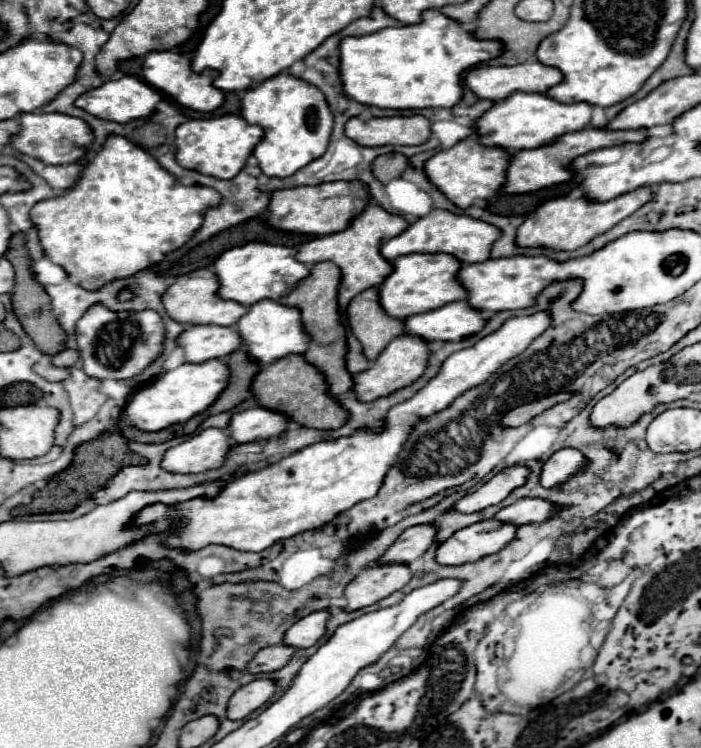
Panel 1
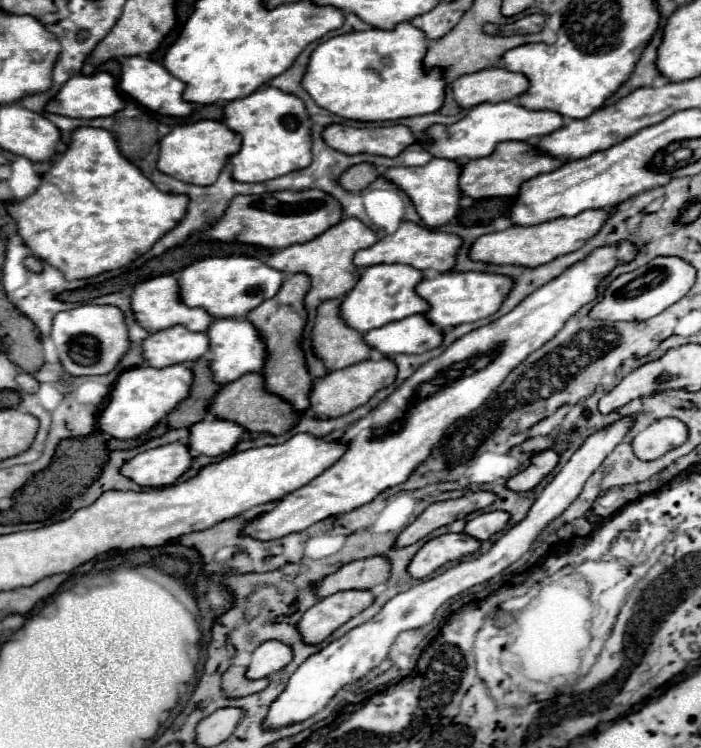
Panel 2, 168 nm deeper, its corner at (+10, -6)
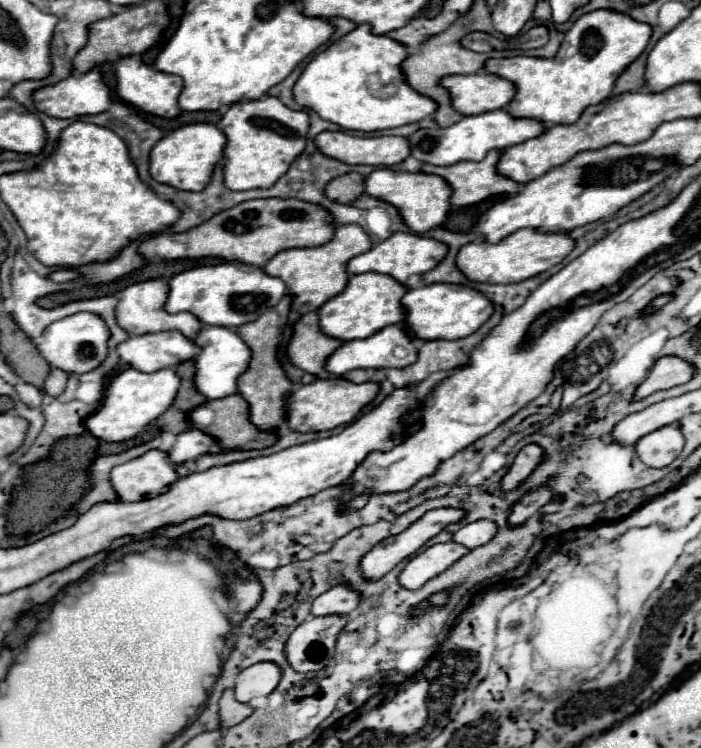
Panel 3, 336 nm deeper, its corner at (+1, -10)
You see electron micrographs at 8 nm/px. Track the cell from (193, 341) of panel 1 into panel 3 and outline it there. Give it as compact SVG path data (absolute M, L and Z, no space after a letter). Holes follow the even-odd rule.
M153 332L153 334L143 334L143 336L129 336L117 346L117 354L121 362L129 364L131 368L139 372L157 372L161 368L173 368L177 362L185 362L193 358L193 342L185 338L181 332Z

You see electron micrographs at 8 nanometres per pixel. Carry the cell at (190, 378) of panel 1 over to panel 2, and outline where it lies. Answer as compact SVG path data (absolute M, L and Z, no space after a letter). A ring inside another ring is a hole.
M174 364L168 368L136 368L126 370L116 380L110 400L98 418L102 432L114 438L128 440L136 438L150 428L154 428L162 418L166 418L184 398L188 398L192 388L192 370L184 364Z

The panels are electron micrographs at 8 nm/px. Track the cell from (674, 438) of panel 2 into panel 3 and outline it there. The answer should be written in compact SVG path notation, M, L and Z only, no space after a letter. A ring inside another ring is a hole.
M663 426L643 438L635 444L635 450L651 468L665 468L669 466L683 450L685 438L677 426Z

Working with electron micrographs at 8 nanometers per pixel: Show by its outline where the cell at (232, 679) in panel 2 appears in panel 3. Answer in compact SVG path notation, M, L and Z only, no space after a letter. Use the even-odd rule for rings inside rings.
M227 690L219 700L219 720L221 720L219 730L223 732L223 730L227 730L231 726L237 726L247 716L251 716L251 712L253 712L253 708L249 704L239 704L233 698L233 690Z

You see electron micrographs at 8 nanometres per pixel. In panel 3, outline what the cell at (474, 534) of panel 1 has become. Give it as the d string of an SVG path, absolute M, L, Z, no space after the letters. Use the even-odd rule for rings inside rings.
M457 542L433 544L409 560L409 564L399 574L399 584L407 590L417 590L455 564L467 552L469 550L465 546L457 546Z

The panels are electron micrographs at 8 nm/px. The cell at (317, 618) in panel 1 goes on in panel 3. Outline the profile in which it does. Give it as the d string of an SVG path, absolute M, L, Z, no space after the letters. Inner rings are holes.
M259 662L245 668L235 680L235 698L243 704L251 702L253 698L269 696L277 682L281 680L281 670L273 666L273 662Z

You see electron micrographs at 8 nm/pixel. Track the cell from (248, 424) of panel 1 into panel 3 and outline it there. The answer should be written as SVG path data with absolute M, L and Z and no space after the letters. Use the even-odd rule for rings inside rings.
M189 428L177 434L175 444L167 452L167 458L173 464L183 464L185 460L195 460L197 456L207 454L211 446L213 446L213 438L209 438L207 434L201 434L201 430Z

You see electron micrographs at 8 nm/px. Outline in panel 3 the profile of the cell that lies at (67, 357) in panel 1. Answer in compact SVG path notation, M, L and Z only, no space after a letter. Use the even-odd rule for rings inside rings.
M53 368L53 370L49 372L47 380L45 380L45 392L47 392L49 396L59 396L59 394L65 390L67 380L69 380L69 374L65 374L63 370Z

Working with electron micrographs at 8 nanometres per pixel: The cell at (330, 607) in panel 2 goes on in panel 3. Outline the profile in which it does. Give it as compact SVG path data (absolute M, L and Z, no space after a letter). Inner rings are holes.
M307 618L285 642L285 658L295 672L315 672L329 664L335 654L337 634L345 618Z

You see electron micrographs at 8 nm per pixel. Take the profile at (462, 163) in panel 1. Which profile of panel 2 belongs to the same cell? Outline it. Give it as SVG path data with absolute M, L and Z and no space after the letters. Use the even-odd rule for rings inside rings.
M434 158L432 162L428 162L426 166L420 166L420 168L388 168L384 172L384 176L388 180L392 180L398 188L402 188L410 196L416 212L430 228L444 226L458 214L460 196L462 196L460 186L458 186L460 174L462 174L460 162L448 162L448 160L440 160L440 158Z

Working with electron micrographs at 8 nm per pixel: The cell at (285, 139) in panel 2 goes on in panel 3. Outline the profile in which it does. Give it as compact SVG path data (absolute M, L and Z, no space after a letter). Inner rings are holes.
M263 96L259 100L235 102L221 118L227 144L223 150L223 182L229 190L251 190L273 186L305 148L309 116L289 110L281 100Z

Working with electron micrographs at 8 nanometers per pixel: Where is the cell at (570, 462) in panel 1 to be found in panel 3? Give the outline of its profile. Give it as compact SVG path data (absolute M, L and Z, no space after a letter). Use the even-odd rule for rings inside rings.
M529 444L525 446L513 460L509 472L501 478L501 488L503 490L513 490L517 488L537 466L537 462L541 462L541 456L543 456L543 450L541 446L537 444Z

